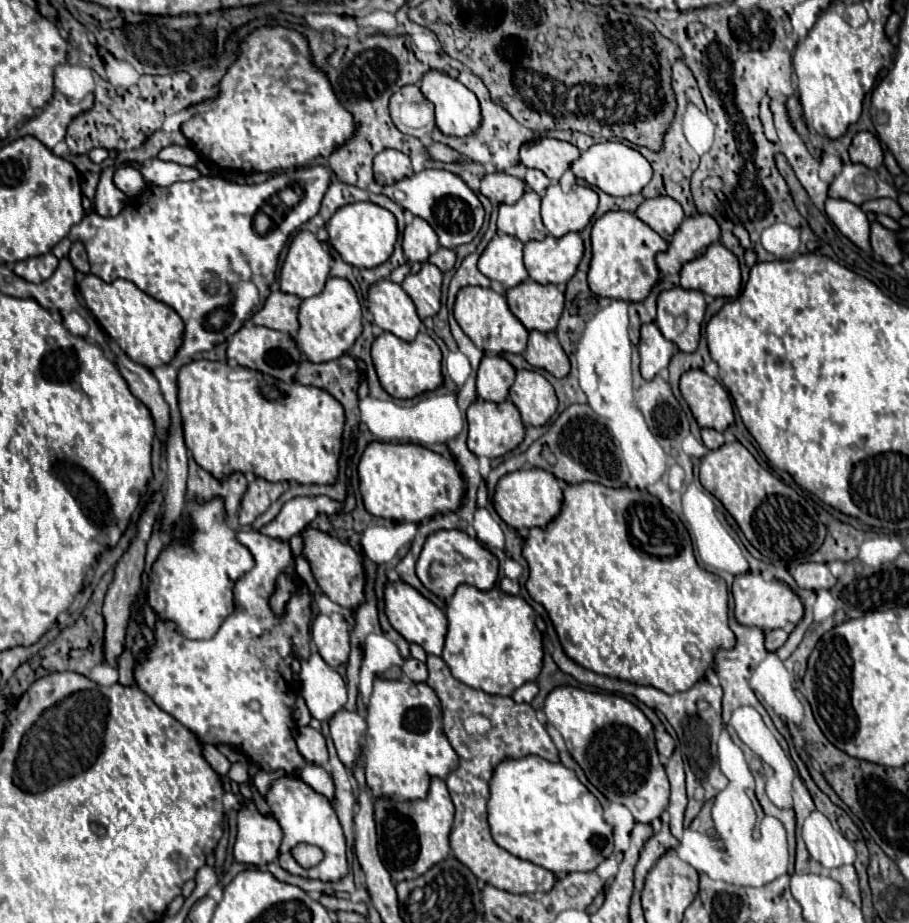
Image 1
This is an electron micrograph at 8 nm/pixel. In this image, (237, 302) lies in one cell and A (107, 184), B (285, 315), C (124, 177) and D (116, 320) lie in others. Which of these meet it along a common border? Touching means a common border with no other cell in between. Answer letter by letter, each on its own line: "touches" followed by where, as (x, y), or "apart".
A: touches (110, 215)
B: touches (261, 307)
C: touches (139, 193)
D: touches (144, 293)

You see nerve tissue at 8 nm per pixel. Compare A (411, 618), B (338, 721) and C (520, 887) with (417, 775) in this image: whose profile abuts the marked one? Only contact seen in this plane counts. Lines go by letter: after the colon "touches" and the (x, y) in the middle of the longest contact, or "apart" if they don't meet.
A: apart
B: touches (365, 731)
C: touches (444, 730)

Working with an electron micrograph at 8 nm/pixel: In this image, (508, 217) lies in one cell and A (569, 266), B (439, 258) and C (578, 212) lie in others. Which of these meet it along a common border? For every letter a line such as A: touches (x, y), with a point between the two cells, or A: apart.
A: touches (536, 239)
B: apart
C: touches (541, 215)

